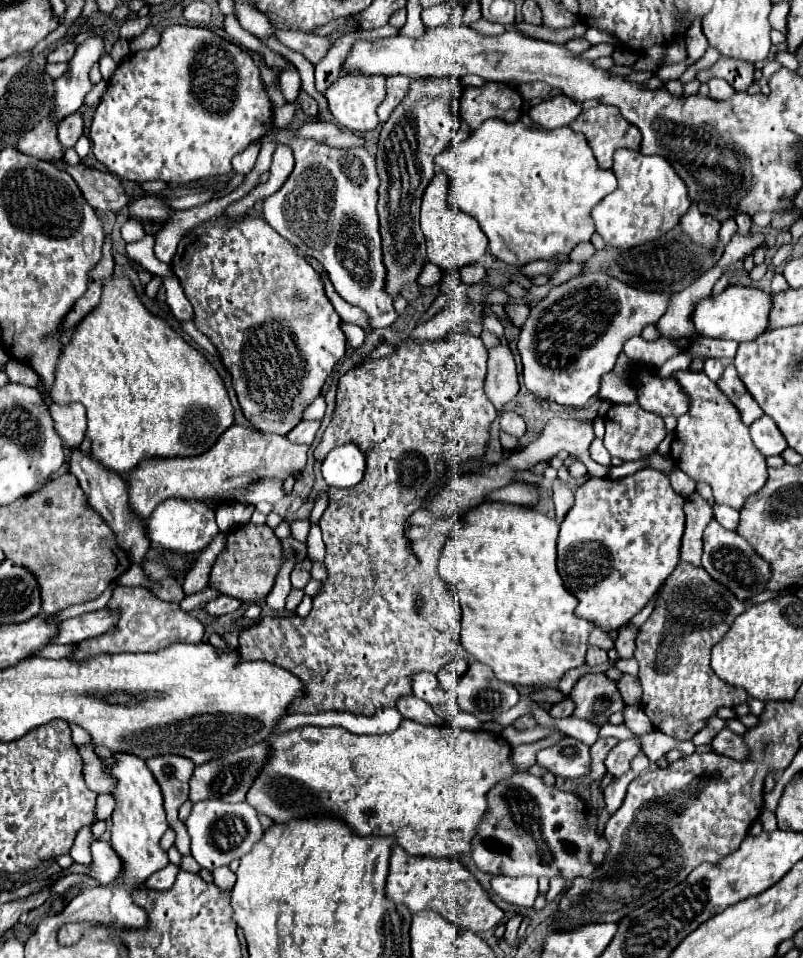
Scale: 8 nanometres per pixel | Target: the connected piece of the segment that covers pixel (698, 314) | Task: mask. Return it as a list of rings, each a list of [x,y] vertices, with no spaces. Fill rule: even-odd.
[[[730,285],[718,297],[708,297],[708,299],[700,301],[692,313],[692,321],[694,321],[700,337],[734,339],[738,343],[754,341],[758,335],[768,331],[770,307],[772,307],[772,295],[770,293],[760,291],[756,287]]]

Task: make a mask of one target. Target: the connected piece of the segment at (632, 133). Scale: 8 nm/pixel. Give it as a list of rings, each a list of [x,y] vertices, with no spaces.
[[[600,105],[582,111],[582,115],[578,115],[574,123],[570,123],[570,129],[582,133],[588,139],[602,169],[612,167],[612,155],[616,149],[640,149],[642,141],[638,127],[628,123],[620,115],[620,111],[610,105]]]

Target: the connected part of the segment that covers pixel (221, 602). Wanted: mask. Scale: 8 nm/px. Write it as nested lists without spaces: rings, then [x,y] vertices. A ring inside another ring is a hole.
[[[218,595],[216,599],[208,601],[204,609],[206,609],[210,615],[226,615],[226,613],[236,611],[238,607],[240,607],[240,601],[238,601],[238,599],[232,599],[232,597],[228,597],[228,595]]]

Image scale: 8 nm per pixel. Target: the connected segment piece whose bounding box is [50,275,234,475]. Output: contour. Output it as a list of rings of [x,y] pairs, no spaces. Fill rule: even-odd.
[[[112,275],[112,277],[104,279],[100,303],[76,325],[70,343],[64,345],[64,349],[62,349],[62,355],[60,355],[58,363],[56,363],[56,377],[54,377],[54,385],[50,389],[50,395],[54,399],[54,403],[58,403],[58,405],[68,405],[68,403],[78,401],[78,403],[82,403],[86,407],[86,413],[88,413],[88,431],[86,431],[86,437],[92,441],[92,453],[94,453],[94,457],[102,465],[106,465],[108,469],[112,469],[112,471],[116,471],[120,475],[126,475],[142,459],[148,459],[148,457],[192,457],[192,455],[200,455],[200,453],[208,451],[218,441],[218,437],[234,423],[234,409],[232,409],[228,391],[226,391],[224,381],[218,375],[218,371],[212,367],[212,363],[206,359],[206,355],[202,351],[190,347],[172,329],[172,325],[166,319],[160,319],[160,317],[152,315],[142,305],[142,301],[138,299],[138,295],[134,291],[132,281],[128,277],[124,277],[124,275]]]

